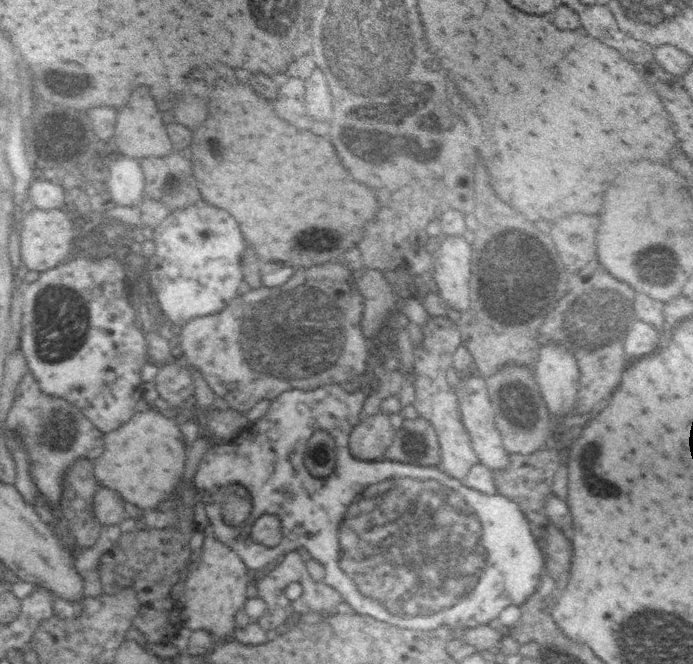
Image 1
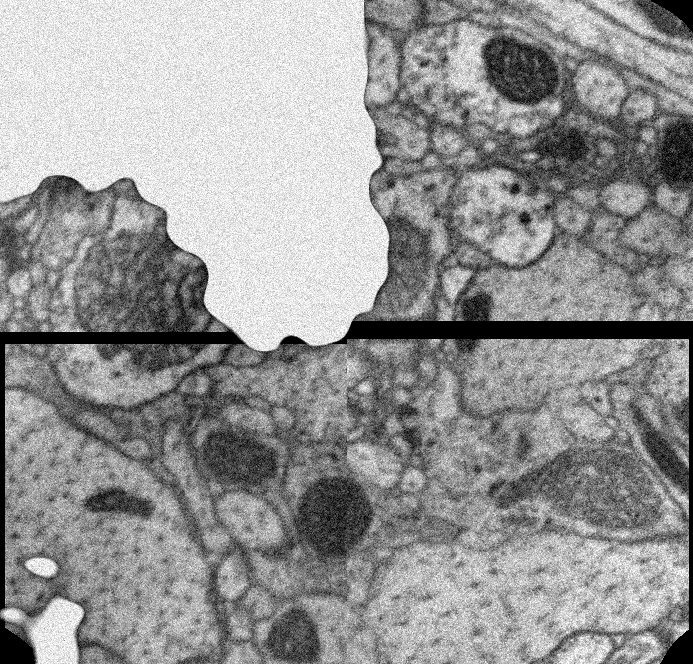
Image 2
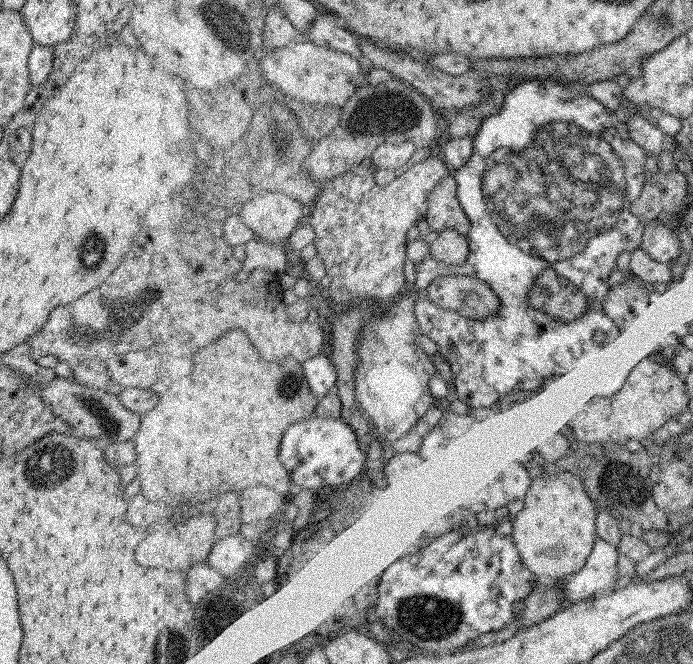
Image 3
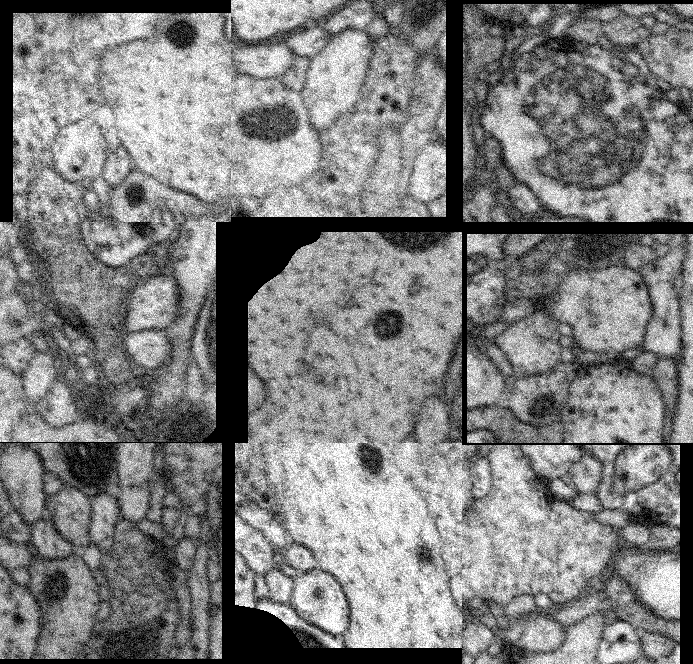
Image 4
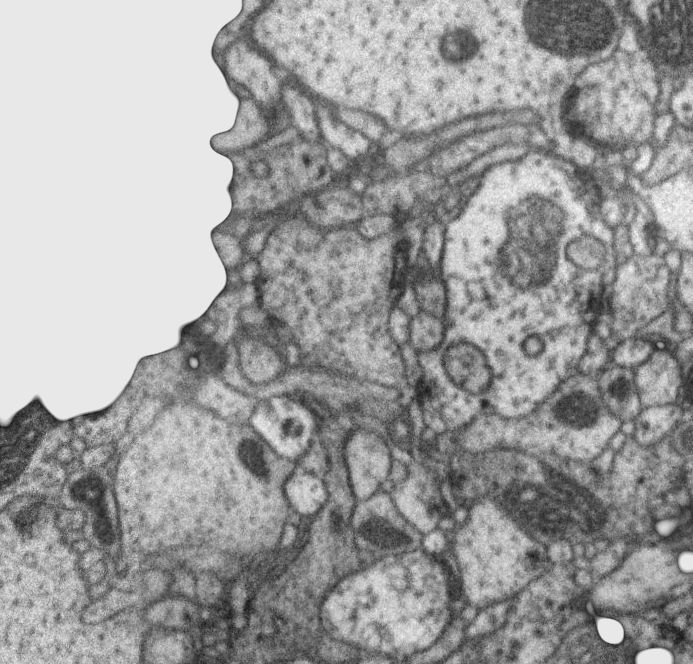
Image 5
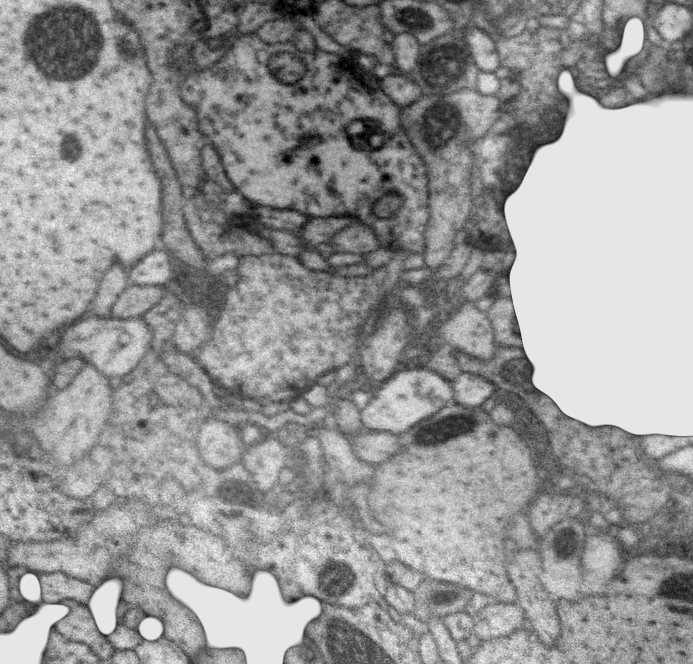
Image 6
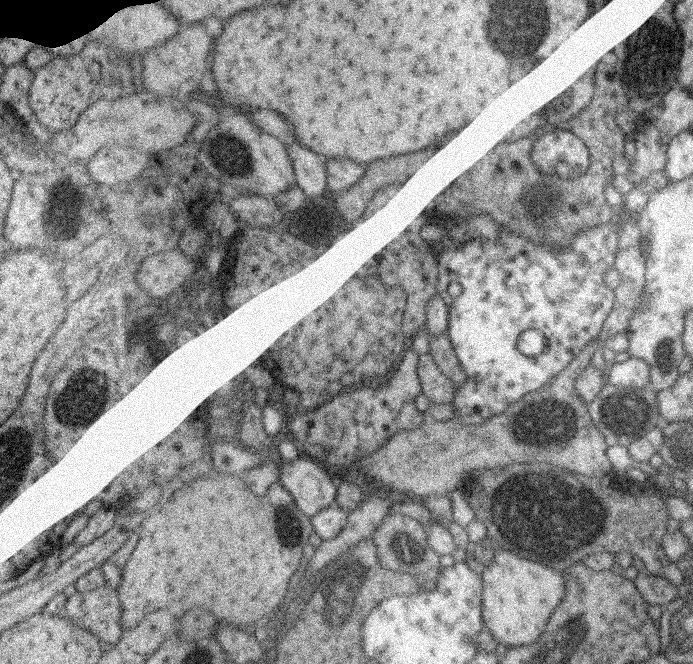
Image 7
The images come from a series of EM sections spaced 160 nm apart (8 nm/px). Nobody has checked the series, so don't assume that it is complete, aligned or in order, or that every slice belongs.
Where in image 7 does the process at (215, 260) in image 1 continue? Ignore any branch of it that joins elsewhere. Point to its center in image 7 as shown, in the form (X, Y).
(330, 524)

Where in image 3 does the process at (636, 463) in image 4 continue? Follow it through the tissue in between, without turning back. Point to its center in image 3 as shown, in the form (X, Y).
(469, 295)

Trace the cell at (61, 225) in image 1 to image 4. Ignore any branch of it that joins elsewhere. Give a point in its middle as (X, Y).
(154, 303)

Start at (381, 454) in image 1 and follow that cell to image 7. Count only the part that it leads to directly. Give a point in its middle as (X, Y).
(441, 390)

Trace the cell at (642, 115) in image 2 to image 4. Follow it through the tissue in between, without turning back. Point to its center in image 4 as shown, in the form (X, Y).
(150, 348)

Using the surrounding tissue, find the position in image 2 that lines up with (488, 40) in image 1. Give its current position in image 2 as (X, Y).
(549, 598)

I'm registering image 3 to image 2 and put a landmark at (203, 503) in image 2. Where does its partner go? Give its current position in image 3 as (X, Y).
(389, 53)

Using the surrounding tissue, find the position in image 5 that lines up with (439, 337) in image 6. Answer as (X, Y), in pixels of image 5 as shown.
(348, 452)

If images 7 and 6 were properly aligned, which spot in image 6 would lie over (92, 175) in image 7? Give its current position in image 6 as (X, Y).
(106, 501)

